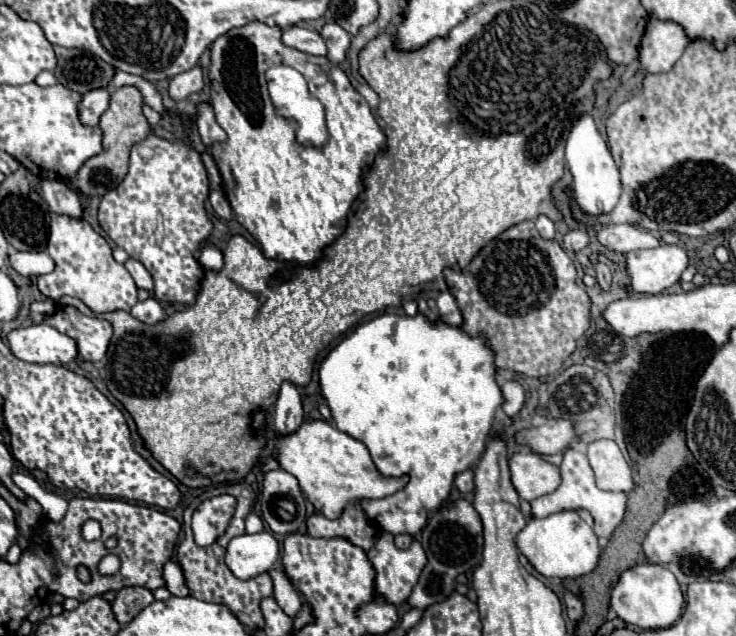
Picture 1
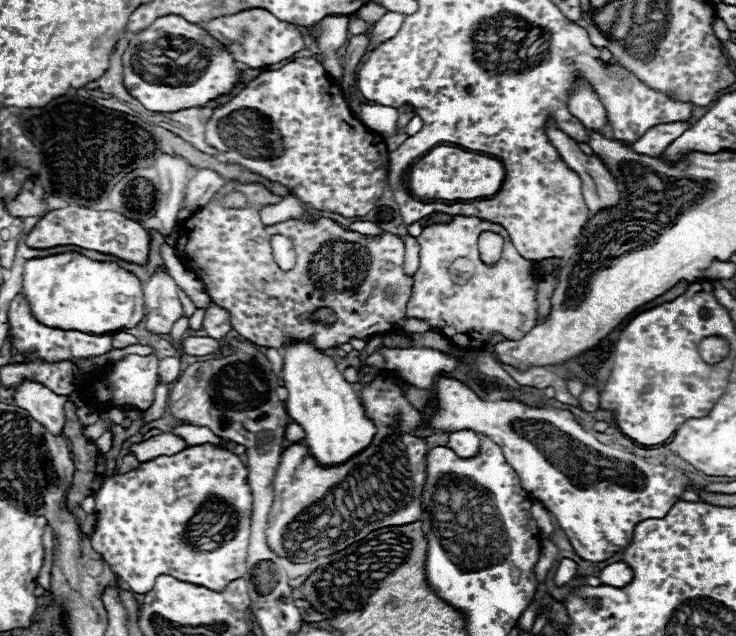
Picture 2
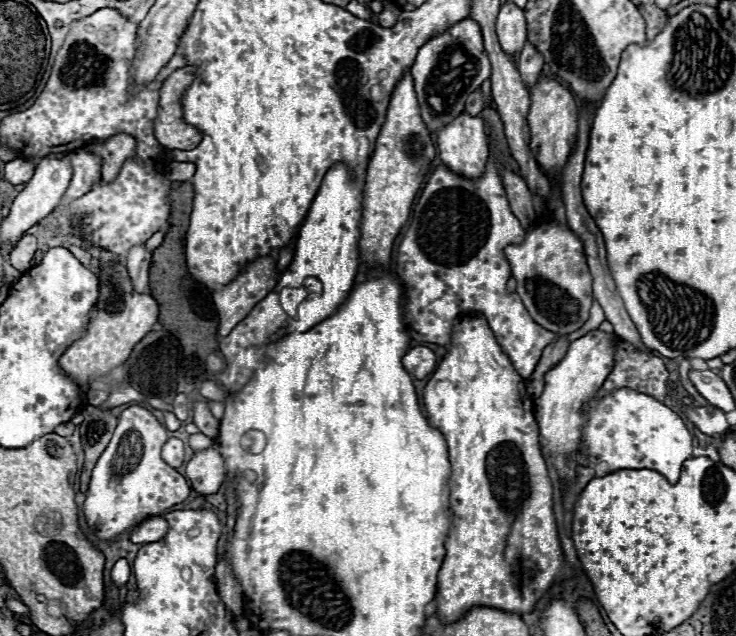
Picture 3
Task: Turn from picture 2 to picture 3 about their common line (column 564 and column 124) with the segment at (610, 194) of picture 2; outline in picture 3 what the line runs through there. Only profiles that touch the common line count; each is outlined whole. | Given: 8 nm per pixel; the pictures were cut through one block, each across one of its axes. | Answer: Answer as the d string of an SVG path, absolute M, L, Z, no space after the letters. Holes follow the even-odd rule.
M116 134L102 144L94 144L92 154L98 154L104 160L102 174L104 174L104 182L110 184L112 180L116 180L122 164L126 160L136 158L136 140L128 134Z

